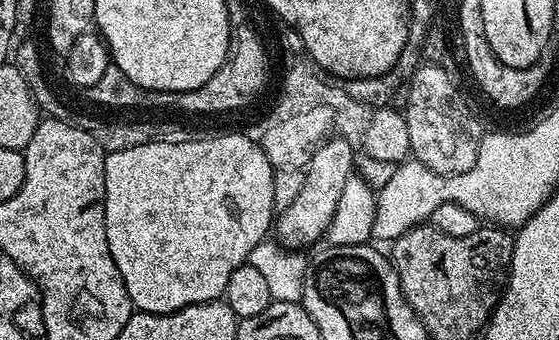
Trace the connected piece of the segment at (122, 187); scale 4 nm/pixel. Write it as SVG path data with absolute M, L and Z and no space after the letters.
M225 132L222 138L217 137L217 141L209 142L194 142L192 145L181 146L169 146L169 152L165 150L165 154L169 154L169 160L165 162L165 166L161 168L161 164L157 164L157 158L155 158L155 164L151 164L151 154L157 156L157 152L163 148L163 146L144 146L136 150L126 150L125 154L117 151L108 152L105 157L105 227L107 228L107 244L111 248L111 256L115 260L115 268L119 268L119 276L123 276L123 284L127 288L127 296L133 301L134 307L142 314L175 314L177 311L187 308L188 306L194 306L200 302L216 302L222 297L227 288L227 282L231 277L231 274L235 272L241 265L248 263L251 252L256 248L260 242L266 241L267 235L265 234L275 222L275 210L273 214L273 205L277 202L277 186L273 183L273 177L275 177L275 171L272 164L267 160L267 156L263 152L263 148L256 141L253 142L245 134L239 134L243 132Z

